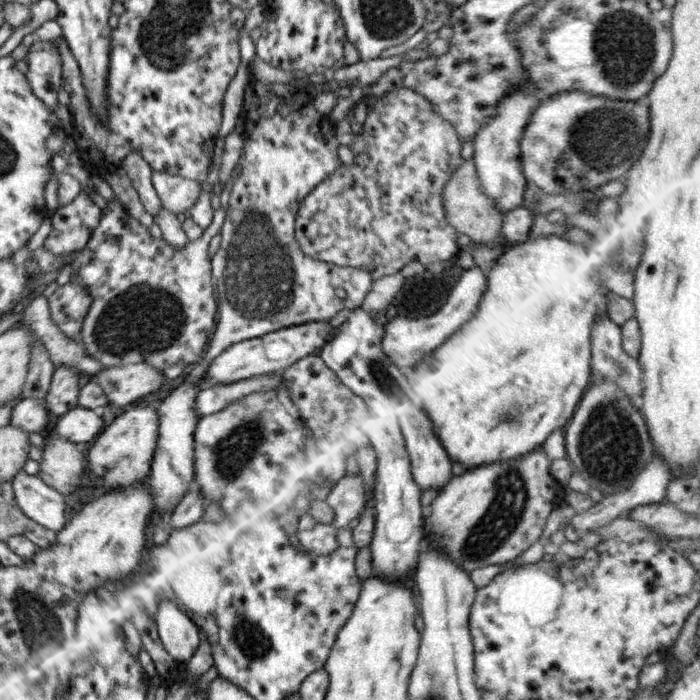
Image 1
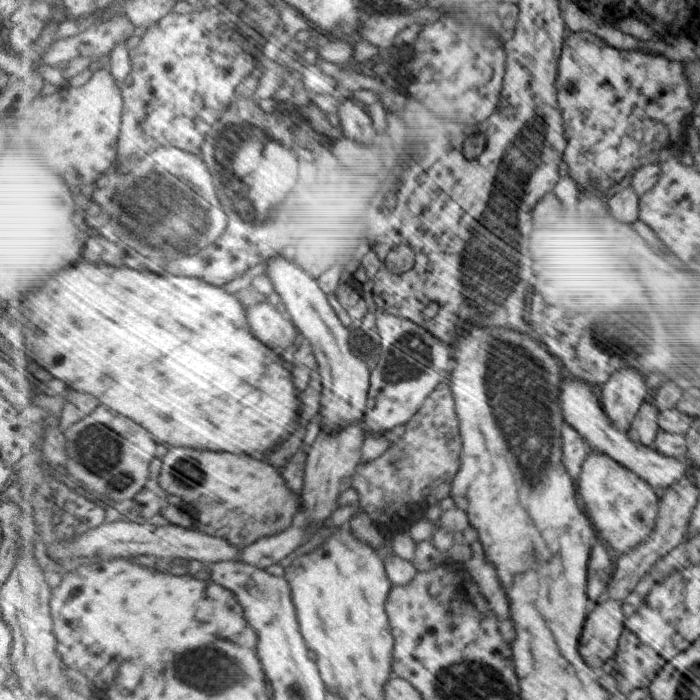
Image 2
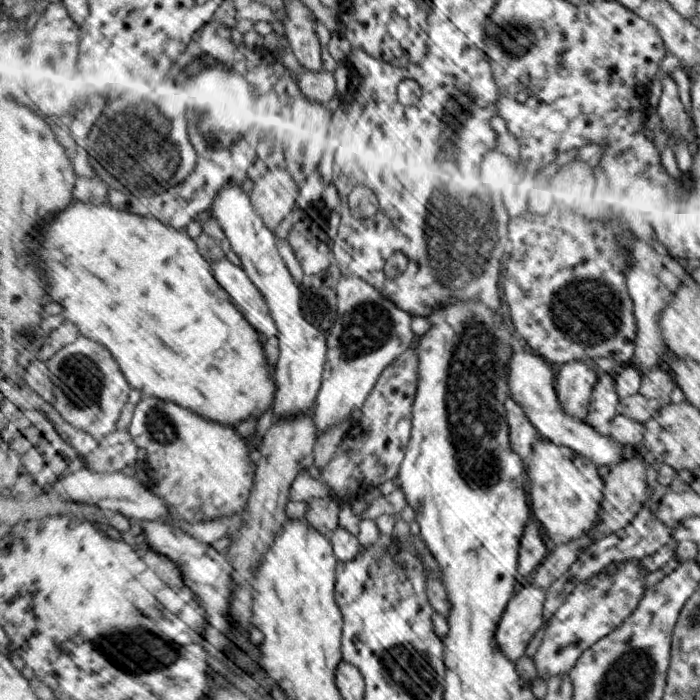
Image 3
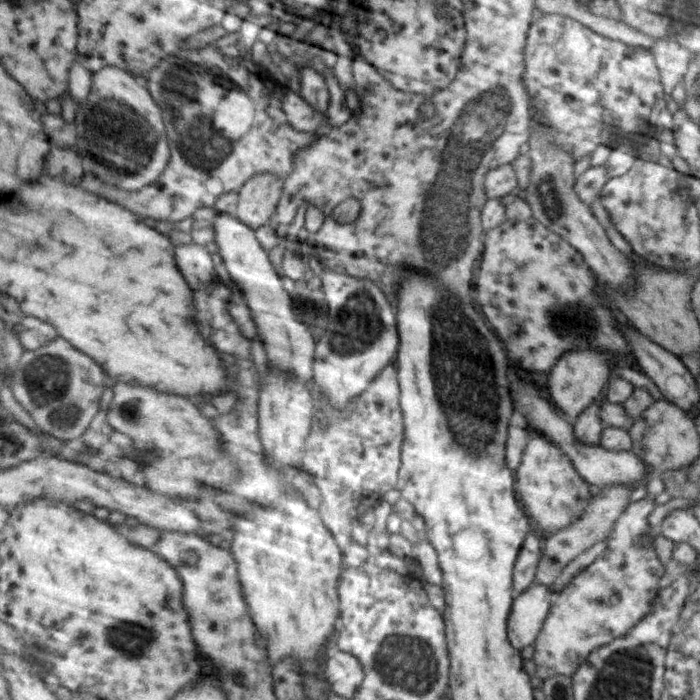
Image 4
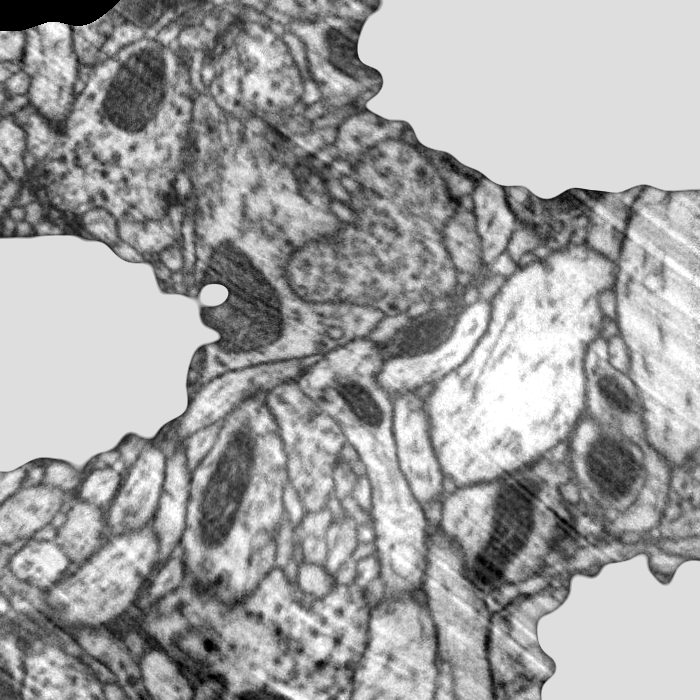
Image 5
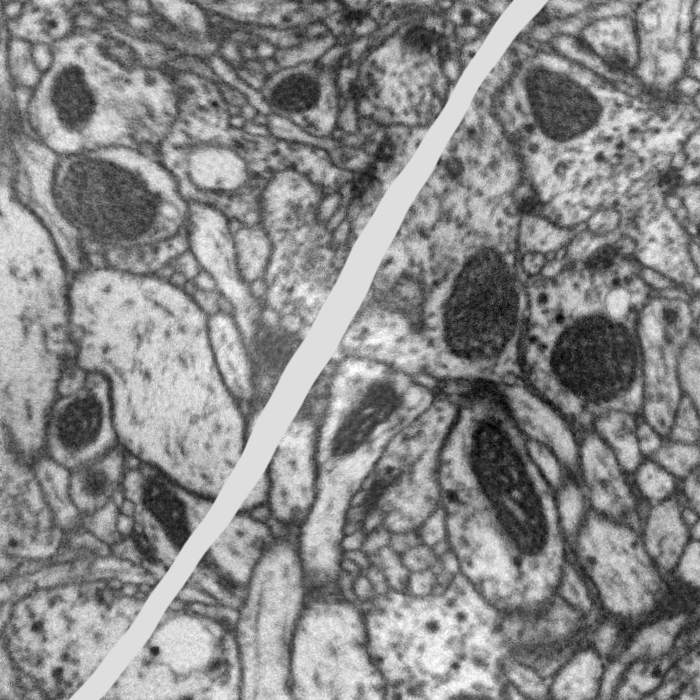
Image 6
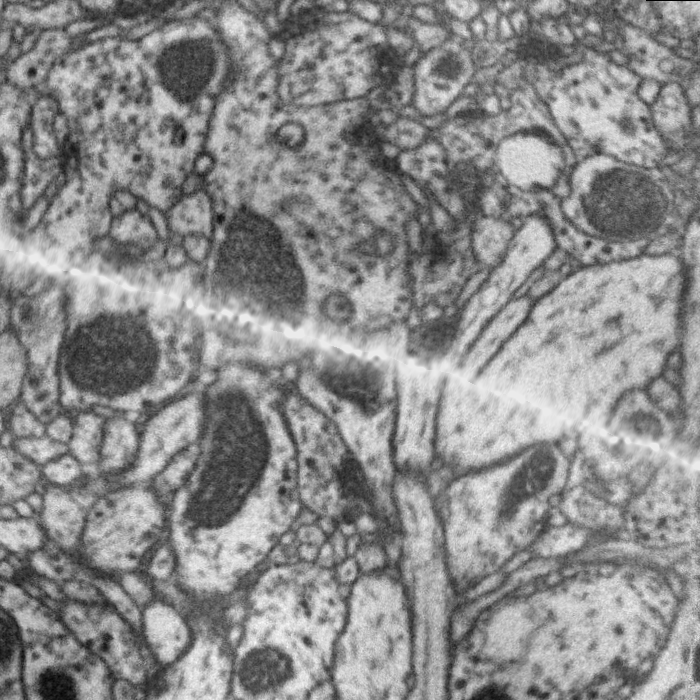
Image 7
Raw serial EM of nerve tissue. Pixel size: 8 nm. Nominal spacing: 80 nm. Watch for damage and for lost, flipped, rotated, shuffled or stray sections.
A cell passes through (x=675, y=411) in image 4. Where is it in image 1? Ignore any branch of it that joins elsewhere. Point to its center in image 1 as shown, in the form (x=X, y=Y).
(x=0, y=455)

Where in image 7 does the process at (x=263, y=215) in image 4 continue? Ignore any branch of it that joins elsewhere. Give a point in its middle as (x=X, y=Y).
(x=490, y=236)

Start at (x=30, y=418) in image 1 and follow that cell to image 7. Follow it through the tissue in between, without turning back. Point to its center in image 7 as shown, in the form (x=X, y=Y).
(x=38, y=450)

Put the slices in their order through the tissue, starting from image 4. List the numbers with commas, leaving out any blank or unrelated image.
4, 2, 3, 7, 6, 5, 1

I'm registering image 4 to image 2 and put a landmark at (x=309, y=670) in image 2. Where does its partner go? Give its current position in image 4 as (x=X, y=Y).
(x=254, y=653)

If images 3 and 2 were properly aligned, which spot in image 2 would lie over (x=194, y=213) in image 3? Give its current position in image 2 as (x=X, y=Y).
(x=234, y=272)

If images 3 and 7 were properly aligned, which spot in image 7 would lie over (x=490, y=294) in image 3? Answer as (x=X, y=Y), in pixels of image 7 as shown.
(x=210, y=343)

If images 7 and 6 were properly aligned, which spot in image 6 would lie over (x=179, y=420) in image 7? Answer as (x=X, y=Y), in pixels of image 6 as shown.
(x=544, y=421)

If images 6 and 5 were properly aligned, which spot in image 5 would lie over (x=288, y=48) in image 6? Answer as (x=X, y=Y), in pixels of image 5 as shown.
(x=362, y=6)

